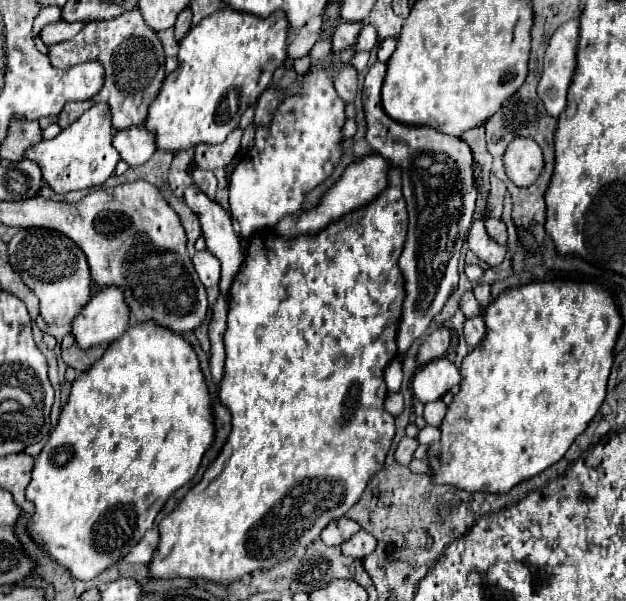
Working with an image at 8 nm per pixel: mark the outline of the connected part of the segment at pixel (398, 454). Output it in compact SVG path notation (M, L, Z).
M403 437L397 445L397 451L395 451L395 459L401 463L401 465L409 465L409 461L413 459L413 451L417 449L419 441L413 439L413 437Z

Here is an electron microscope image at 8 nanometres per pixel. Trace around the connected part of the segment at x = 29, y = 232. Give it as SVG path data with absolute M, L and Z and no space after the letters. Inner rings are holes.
M19 229L9 241L9 261L29 289L35 291L41 305L41 317L47 325L71 325L75 315L91 299L91 273L85 253L67 235L51 229Z

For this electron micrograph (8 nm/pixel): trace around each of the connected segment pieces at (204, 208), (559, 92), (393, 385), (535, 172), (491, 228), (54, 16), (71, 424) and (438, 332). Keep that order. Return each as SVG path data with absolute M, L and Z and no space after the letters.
M189 187L185 191L185 203L191 207L191 211L195 211L199 215L199 221L201 221L201 231L205 239L206 248L217 255L217 259L221 261L221 281L219 281L219 289L221 293L227 293L229 287L231 287L231 279L233 275L237 275L239 267L241 267L245 254L241 249L241 243L239 243L239 237L235 235L233 231L233 225L231 225L231 215L213 199L209 199L201 189L197 187Z
M567 21L553 33L543 57L543 75L537 85L537 95L555 119L567 103L567 87L575 75L577 43L579 21Z
M395 357L395 359L385 367L385 383L387 383L387 389L389 389L389 391L399 391L401 379L403 379L401 363L399 363L399 359Z
M529 137L513 139L503 155L505 173L517 187L529 187L535 183L543 169L543 153Z
M487 217L483 221L485 221L485 229L487 229L489 237L495 239L497 243L505 245L507 243L507 227L505 227L505 223L501 219L493 219L493 217Z
M49 6L41 10L39 15L35 18L32 30L32 37L35 38L39 35L39 31L47 25L47 23L52 23L58 21L61 17L62 9L57 6Z
M141 323L141 325L129 327L119 339L111 341L105 355L101 359L97 359L97 363L93 363L93 367L83 371L73 381L69 401L67 401L67 405L63 407L63 411L59 415L59 423L57 423L55 431L51 433L47 445L43 447L39 457L35 459L33 479L27 487L27 499L35 505L33 513L29 513L29 517L27 517L27 531L29 531L31 539L51 559L55 559L61 567L65 567L71 573L71 577L75 577L75 579L93 579L93 577L97 577L101 571L105 571L107 567L111 567L113 563L123 559L143 539L145 531L149 531L153 527L155 515L161 511L161 507L169 499L169 495L173 491L177 491L179 487L183 487L195 475L195 471L199 469L203 453L213 443L213 433L215 433L215 427L213 427L211 399L209 399L209 391L207 391L205 379L201 375L199 359L197 359L193 347L179 333L169 331L165 327L159 327L155 323Z
M439 327L435 329L419 347L417 351L417 361L419 365L425 365L427 361L433 361L433 359L439 359L439 357L445 357L447 355L447 349L449 349L449 329L445 327Z

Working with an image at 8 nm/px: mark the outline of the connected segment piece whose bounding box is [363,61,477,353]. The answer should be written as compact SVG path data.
M381 61L369 67L363 87L363 103L367 115L367 143L393 167L401 169L403 195L409 211L409 231L405 249L399 257L407 295L395 339L397 351L405 353L413 341L423 337L433 317L443 309L447 297L457 287L457 263L475 211L477 187L473 181L473 157L465 141L431 127L399 125L383 111L379 95L385 71L385 63Z

